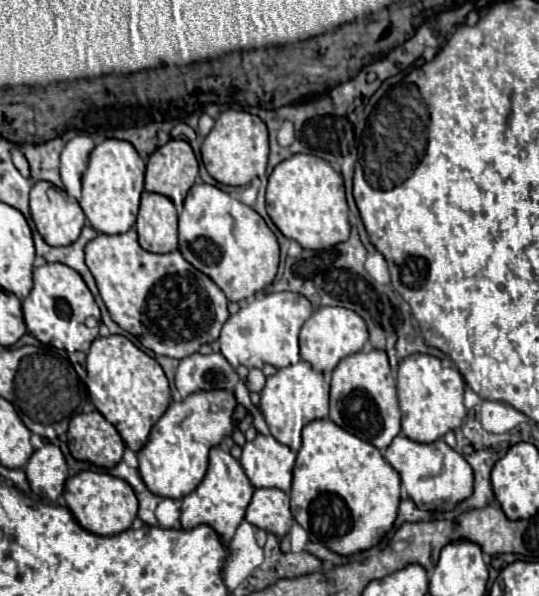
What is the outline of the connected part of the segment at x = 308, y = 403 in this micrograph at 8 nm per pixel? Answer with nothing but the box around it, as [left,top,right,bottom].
[261,360,329,452]

